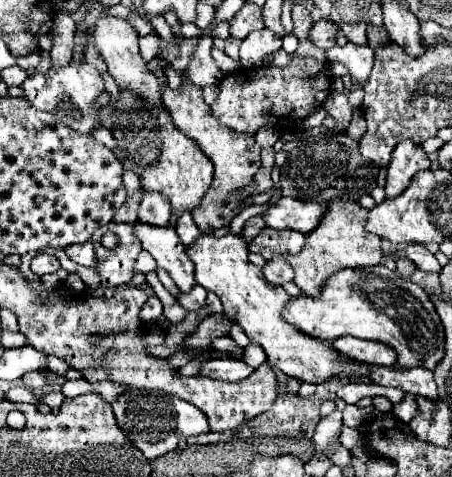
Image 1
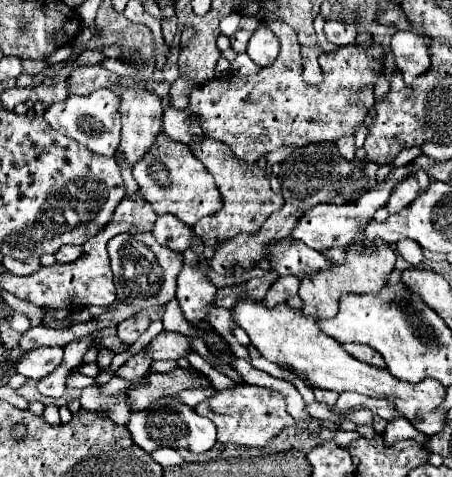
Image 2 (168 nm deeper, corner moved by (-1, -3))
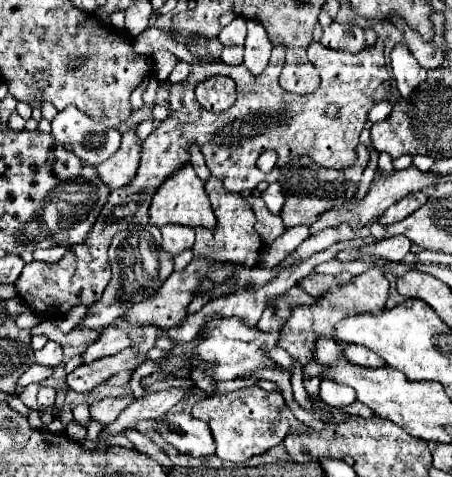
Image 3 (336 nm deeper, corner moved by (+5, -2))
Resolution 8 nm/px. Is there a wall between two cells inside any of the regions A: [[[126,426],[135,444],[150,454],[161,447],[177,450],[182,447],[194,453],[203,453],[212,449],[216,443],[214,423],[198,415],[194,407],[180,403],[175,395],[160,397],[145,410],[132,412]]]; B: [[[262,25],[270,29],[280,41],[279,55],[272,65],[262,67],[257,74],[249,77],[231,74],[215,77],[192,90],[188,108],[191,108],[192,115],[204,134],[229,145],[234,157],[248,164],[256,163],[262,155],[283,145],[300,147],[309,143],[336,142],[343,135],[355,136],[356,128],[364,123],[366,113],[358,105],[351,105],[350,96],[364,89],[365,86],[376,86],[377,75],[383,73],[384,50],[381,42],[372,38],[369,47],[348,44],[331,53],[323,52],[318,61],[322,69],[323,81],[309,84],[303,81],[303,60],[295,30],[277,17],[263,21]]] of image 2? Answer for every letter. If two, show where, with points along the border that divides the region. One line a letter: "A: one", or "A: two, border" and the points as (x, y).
A: one
B: one

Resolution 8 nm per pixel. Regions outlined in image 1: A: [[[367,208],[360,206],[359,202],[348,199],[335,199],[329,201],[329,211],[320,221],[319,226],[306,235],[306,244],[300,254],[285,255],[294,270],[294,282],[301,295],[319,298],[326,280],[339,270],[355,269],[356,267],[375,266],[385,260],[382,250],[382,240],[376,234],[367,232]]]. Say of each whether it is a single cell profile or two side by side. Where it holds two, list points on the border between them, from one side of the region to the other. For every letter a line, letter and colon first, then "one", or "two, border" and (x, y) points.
A: one

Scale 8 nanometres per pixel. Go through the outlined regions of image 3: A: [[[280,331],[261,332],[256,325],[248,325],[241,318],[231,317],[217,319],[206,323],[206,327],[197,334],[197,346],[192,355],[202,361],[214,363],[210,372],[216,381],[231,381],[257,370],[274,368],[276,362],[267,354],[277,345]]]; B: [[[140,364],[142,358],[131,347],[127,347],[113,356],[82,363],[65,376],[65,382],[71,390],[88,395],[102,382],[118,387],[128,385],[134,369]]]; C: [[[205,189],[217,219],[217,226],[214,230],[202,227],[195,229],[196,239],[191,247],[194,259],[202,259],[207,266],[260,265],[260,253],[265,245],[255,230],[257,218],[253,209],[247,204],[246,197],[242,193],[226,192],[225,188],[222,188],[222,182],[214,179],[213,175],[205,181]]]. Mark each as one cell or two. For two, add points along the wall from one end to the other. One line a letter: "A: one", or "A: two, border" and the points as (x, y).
A: one
B: two, border (132, 371), (125, 369), (114, 373), (104, 381)
C: one

